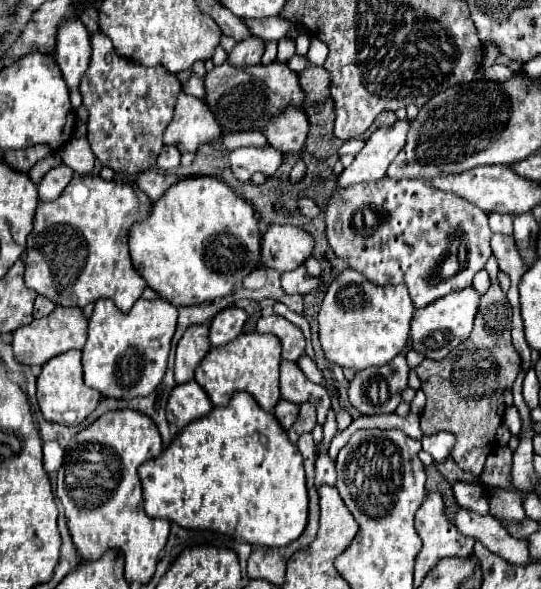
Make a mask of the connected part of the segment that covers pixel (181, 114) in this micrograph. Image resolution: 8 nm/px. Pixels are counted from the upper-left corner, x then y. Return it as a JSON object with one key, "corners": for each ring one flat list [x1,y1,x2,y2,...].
{"corners":[[182,93,176,101,174,119,166,127,164,143,176,145,180,153,196,153,206,143,222,143,220,135,222,129,208,107,200,99]]}

